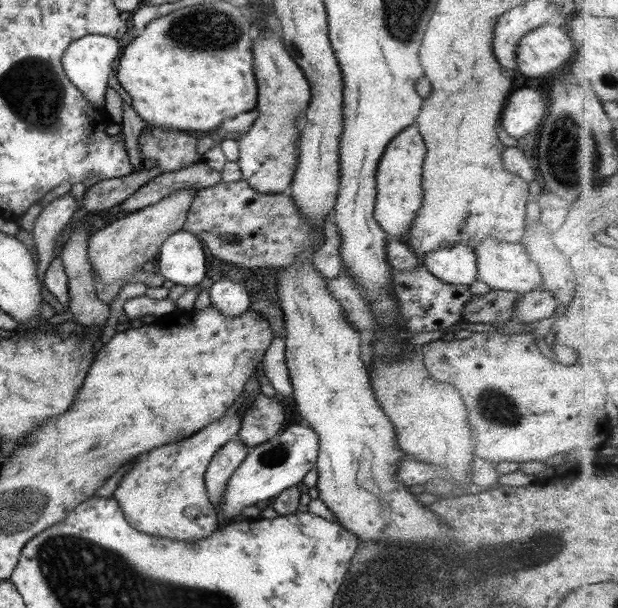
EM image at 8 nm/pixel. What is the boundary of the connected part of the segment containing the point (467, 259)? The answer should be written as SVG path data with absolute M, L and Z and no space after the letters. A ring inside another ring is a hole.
M454 243L422 256L421 263L444 283L468 285L477 280L477 256L469 246Z

